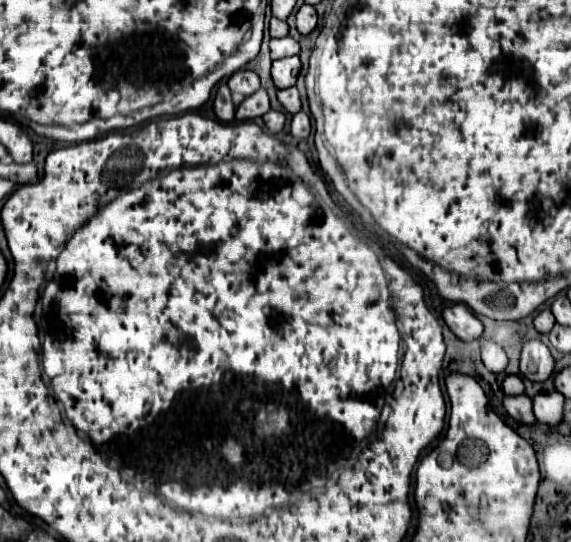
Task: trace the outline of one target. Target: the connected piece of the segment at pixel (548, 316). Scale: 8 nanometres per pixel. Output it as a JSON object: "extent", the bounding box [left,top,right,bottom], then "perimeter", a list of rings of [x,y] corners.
{"extent":[533,310,555,334],"perimeter":[[[543,310],[535,320],[533,320],[533,326],[539,334],[549,334],[551,328],[555,326],[555,316],[551,314],[551,310]]]}

